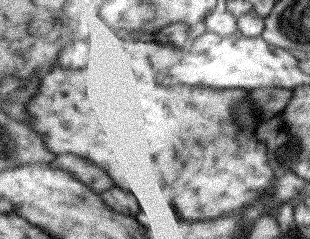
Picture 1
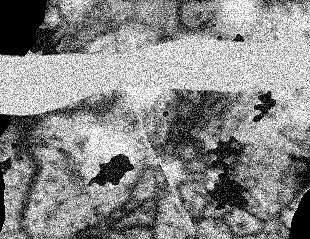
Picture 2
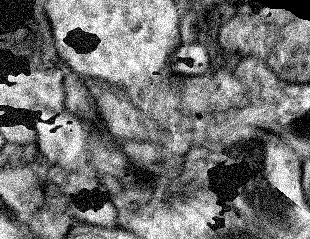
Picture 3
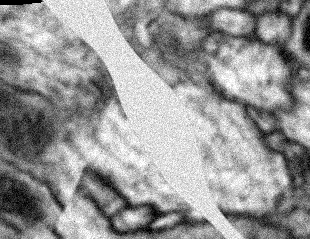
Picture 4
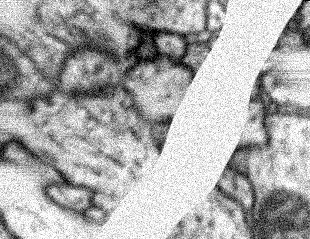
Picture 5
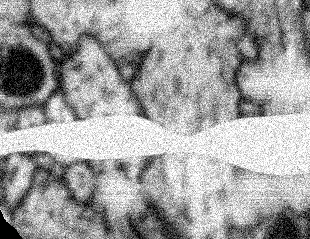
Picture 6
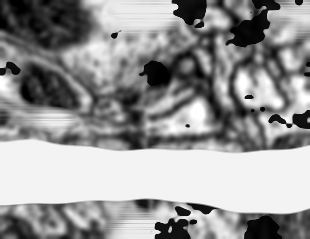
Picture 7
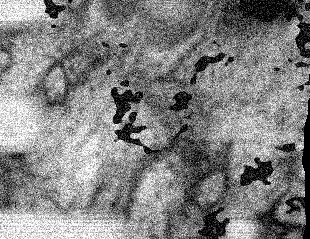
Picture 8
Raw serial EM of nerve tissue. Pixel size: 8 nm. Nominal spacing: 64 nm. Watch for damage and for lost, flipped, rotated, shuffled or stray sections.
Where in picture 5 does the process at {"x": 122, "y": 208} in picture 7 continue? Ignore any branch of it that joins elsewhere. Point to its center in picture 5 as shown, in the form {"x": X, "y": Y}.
{"x": 14, "y": 153}

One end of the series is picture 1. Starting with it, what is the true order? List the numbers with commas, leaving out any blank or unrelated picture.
1, 4, 6, 5, 8, 2, 3, 7

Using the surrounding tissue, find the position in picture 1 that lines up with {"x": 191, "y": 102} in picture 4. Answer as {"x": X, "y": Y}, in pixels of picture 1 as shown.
{"x": 159, "y": 106}

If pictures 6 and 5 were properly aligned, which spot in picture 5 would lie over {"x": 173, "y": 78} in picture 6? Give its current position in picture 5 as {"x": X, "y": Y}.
{"x": 134, "y": 153}

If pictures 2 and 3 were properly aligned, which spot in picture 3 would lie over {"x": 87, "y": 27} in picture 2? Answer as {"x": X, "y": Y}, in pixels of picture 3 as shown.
{"x": 216, "y": 45}

